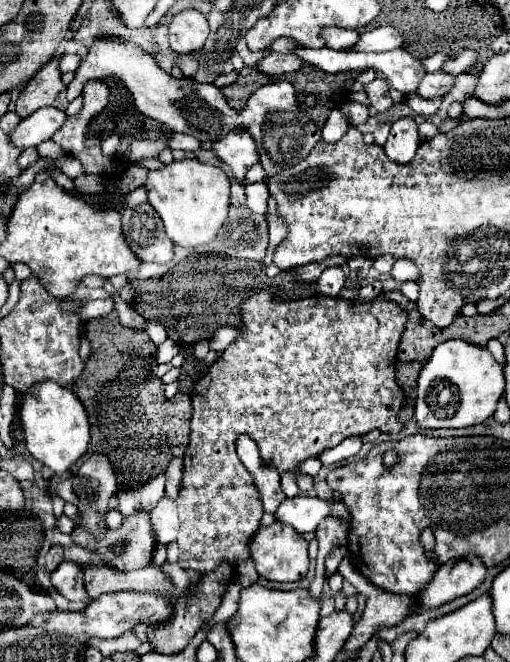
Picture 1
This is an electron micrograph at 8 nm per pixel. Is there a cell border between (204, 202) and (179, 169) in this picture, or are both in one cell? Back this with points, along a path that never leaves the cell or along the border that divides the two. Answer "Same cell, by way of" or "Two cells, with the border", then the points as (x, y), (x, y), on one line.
Same cell, by way of (190, 188)

